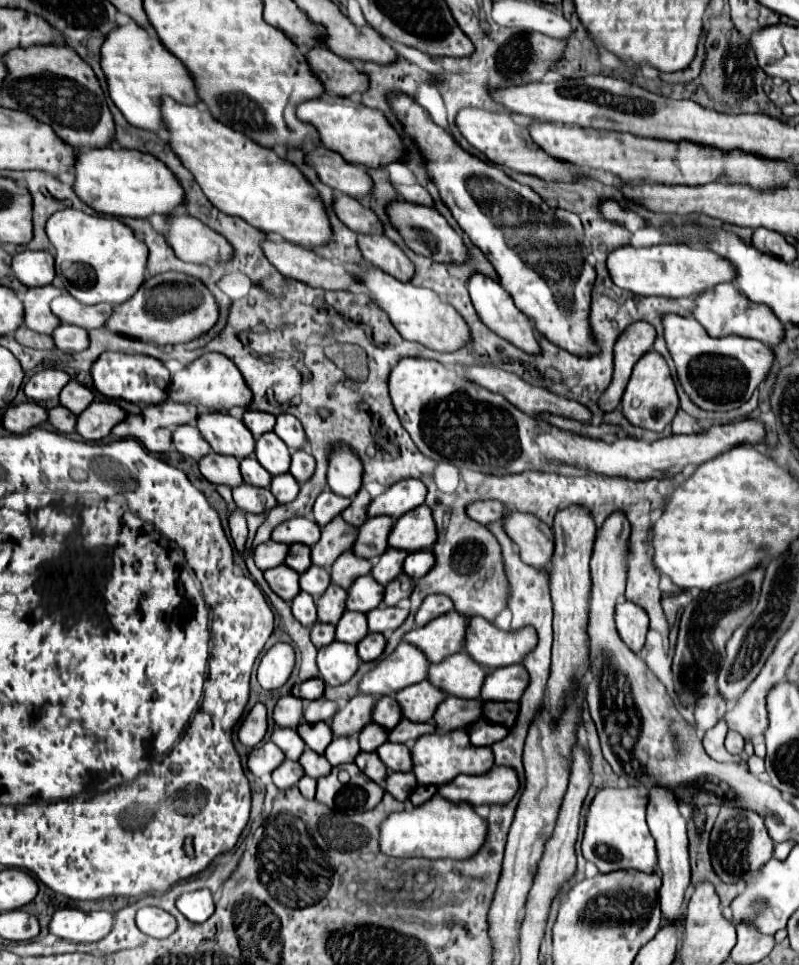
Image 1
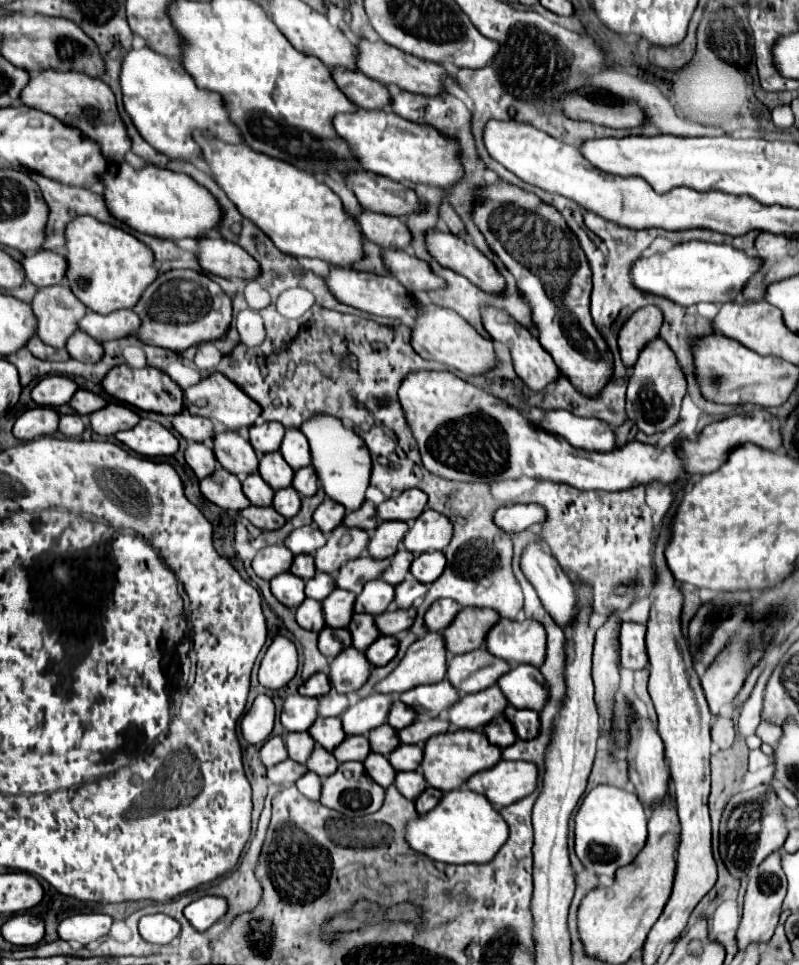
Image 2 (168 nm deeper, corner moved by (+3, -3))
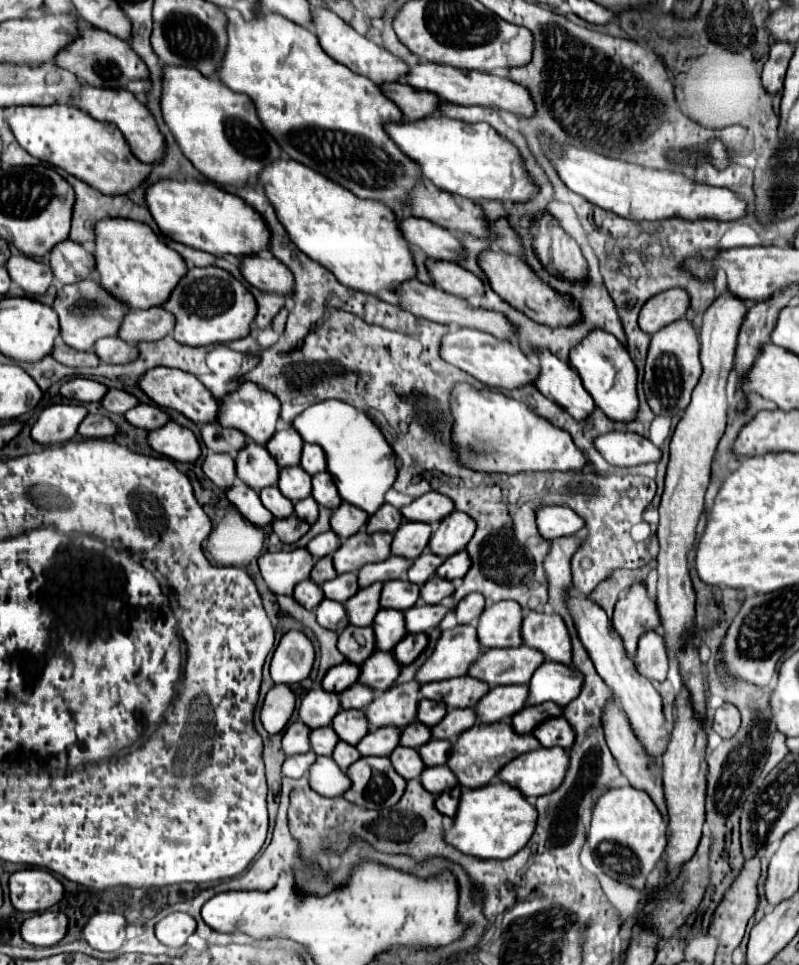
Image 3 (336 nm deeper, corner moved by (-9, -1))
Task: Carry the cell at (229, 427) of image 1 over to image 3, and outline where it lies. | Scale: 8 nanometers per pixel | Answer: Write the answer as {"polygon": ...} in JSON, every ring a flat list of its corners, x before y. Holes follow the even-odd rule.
{"polygon":[[247,440,245,446,237,452,235,458,237,476,255,492,261,492,265,486,273,486,279,478,279,466,273,462,273,456,265,446]]}

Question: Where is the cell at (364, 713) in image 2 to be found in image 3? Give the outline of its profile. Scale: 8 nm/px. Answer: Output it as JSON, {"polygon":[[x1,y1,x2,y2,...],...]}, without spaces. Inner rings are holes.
{"polygon":[[417,682,397,684,389,690,377,694,377,698,365,708,365,718,369,722,369,730,377,730,383,726,405,728,409,722,417,718]]}

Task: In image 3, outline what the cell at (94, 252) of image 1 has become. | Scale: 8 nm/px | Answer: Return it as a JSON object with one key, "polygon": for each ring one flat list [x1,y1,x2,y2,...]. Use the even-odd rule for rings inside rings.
{"polygon":[[103,218,97,222,93,256,99,284,129,308,161,306,161,302,169,298,169,290,177,286,187,270,183,258,161,242,149,226,125,218]]}

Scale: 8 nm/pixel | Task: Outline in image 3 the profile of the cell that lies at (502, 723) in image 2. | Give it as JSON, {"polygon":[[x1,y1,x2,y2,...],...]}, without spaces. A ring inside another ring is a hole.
{"polygon":[[545,702,545,706,525,706,519,714,513,716,511,724,517,734,531,734,537,724,541,724,545,718,561,716,561,706,553,706,553,702]]}

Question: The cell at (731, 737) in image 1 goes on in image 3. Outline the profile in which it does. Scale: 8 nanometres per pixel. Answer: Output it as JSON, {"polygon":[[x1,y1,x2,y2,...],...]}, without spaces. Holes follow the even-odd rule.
{"polygon":[[723,704,715,710,713,716,713,730,723,738,733,738,739,732,741,726,741,714,733,704]]}

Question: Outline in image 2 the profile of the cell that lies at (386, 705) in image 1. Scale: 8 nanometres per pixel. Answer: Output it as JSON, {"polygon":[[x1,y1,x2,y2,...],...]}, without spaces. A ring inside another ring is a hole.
{"polygon":[[397,700,397,704,393,704,393,708,389,712,389,720,387,722,395,730,401,730,401,728,407,728,413,720,417,720,417,712,413,712,413,708,409,708,401,700]]}

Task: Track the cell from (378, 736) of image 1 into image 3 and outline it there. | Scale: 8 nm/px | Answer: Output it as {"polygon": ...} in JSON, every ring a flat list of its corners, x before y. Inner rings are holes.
{"polygon":[[411,722,409,726,405,726,401,730,401,738,399,738,399,744,401,746,407,746,407,748,419,748,423,746,425,742,429,742,429,726,423,726,421,722]]}

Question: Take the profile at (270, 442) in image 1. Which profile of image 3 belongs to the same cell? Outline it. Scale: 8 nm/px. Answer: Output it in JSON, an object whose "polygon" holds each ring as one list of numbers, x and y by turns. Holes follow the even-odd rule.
{"polygon":[[287,466,281,468,277,486,285,498,297,502,311,494,311,476,301,466]]}

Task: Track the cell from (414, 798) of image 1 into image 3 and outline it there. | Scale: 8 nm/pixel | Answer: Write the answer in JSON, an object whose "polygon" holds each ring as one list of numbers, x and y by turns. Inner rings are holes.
{"polygon":[[453,788,453,790,449,790,449,792,443,792,443,794,439,794,437,798,435,798,435,808,441,812,441,814,445,814,445,816,455,816,455,812,457,812,457,804,459,804,459,788]]}

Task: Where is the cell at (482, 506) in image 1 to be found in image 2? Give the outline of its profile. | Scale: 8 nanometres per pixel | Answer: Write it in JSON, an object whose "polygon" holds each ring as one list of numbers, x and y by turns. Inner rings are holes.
{"polygon":[[513,504,503,506,495,512,495,524,509,534,527,530,533,524,543,524,545,520,547,512,539,504]]}

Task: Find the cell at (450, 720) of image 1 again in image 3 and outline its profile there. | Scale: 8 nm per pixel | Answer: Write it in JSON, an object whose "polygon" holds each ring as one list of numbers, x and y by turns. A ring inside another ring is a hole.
{"polygon":[[527,684,491,688,475,706,479,722,493,724,493,722,509,720,513,714,525,708,525,694,529,694]]}

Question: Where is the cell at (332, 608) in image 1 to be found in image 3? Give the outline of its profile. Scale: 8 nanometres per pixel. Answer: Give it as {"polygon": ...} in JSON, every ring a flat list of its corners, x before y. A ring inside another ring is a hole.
{"polygon":[[375,582,369,588,361,588,355,596,351,596,345,602,347,618,353,626,369,626,369,622,373,622,373,614,377,614,377,610,381,608,377,606,381,586,383,586,381,582]]}

